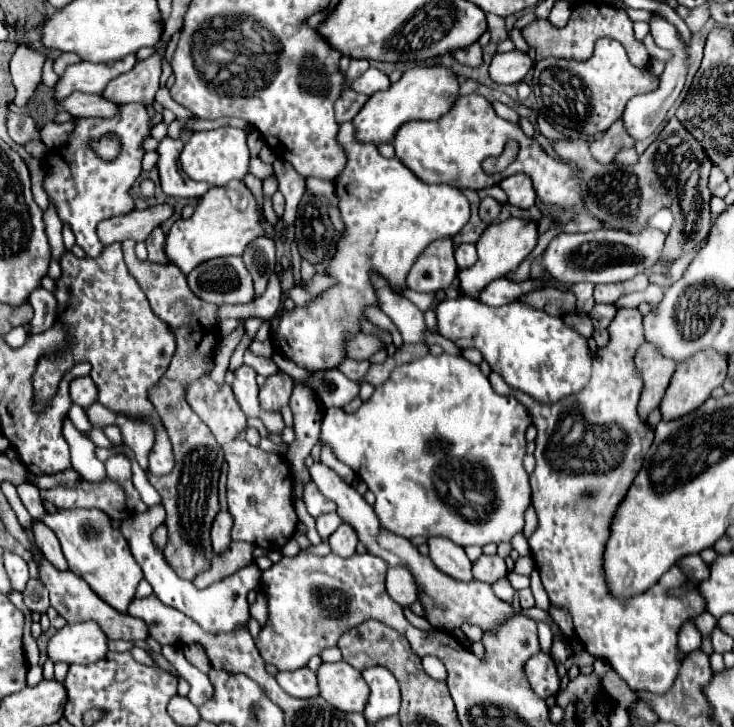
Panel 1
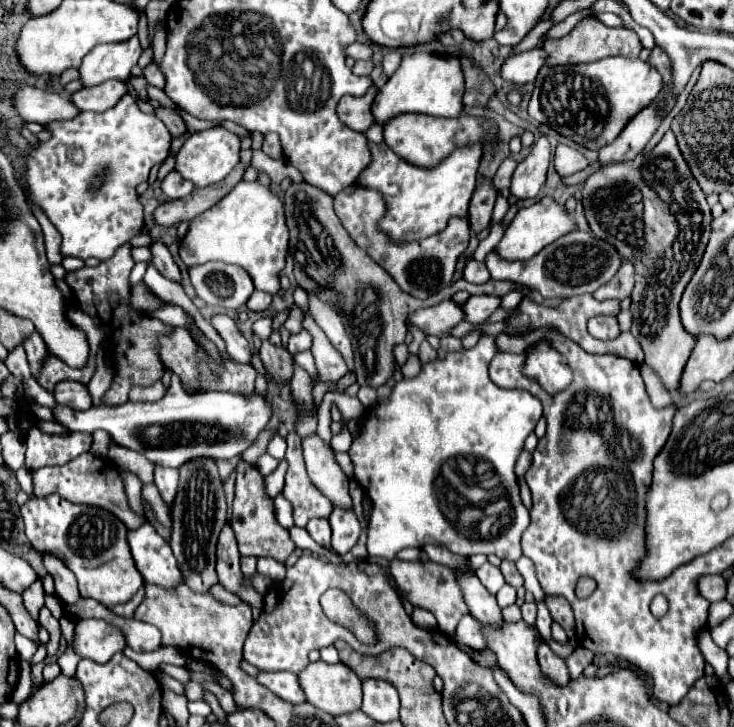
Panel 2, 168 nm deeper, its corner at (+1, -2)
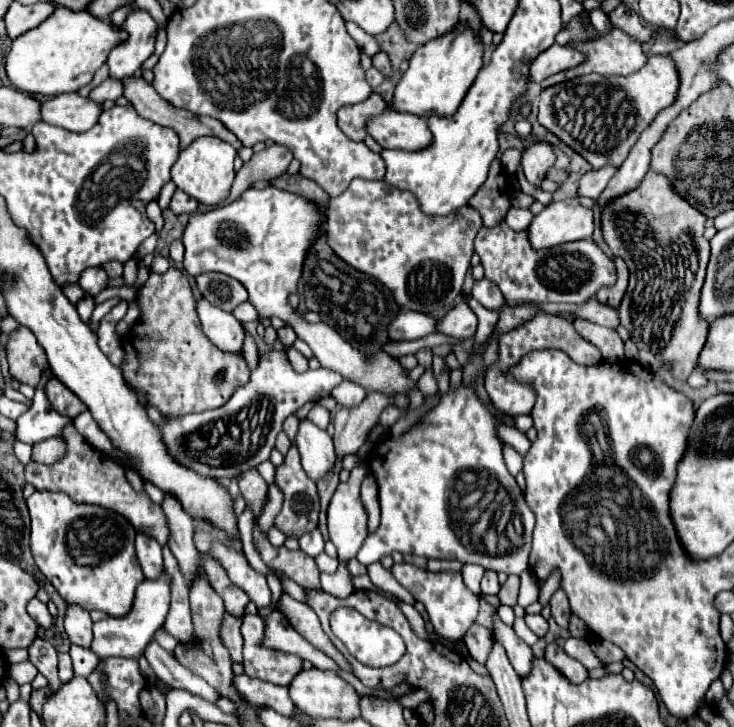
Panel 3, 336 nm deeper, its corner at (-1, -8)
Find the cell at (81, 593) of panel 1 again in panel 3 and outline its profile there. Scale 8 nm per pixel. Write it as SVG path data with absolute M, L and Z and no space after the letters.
M156 641L148 643L146 651L144 651L150 667L154 669L154 673L168 683L174 689L186 689L192 695L202 697L208 703L216 703L220 699L220 693L210 687L202 677L194 675L190 669L186 669L182 663L176 661L176 657L168 651L164 651Z

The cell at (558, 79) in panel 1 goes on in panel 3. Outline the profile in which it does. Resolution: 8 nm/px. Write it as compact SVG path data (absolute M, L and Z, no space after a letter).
M654 55L640 71L626 77L582 75L544 89L540 95L538 121L580 153L594 169L606 165L620 167L630 147L638 141L638 135L660 111L676 101L678 87L680 77L674 61L666 55Z

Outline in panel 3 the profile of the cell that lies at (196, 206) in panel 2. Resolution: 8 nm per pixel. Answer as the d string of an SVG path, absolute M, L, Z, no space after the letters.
M276 143L272 147L266 147L260 153L254 153L252 159L248 163L244 163L242 169L236 173L230 197L222 205L238 199L248 187L252 187L254 181L260 181L260 179L270 181L270 179L286 173L292 159L294 159L292 151L288 147L276 145Z

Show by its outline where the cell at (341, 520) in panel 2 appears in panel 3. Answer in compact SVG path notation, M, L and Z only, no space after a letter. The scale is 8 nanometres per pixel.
M356 467L346 483L340 483L328 507L328 533L338 549L338 559L356 557L368 535L368 513L360 499L360 485L366 477L364 467Z

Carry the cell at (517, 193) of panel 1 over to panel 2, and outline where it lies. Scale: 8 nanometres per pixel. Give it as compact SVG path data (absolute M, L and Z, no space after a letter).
M540 137L534 143L530 155L514 169L510 193L522 201L534 199L546 181L548 163L550 163L550 143L546 137Z

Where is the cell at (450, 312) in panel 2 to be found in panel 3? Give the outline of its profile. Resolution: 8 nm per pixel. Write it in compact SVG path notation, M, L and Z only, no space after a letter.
M400 311L388 327L388 335L392 341L412 341L424 335L434 333L436 329L436 319L424 315L424 313L414 313L414 311Z

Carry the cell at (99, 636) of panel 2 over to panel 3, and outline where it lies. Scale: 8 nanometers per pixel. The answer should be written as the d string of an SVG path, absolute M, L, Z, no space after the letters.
M166 571L158 579L144 579L136 589L134 607L126 617L106 617L94 623L94 641L92 651L100 657L142 657L146 645L152 641L158 627L162 627L170 607L170 575Z

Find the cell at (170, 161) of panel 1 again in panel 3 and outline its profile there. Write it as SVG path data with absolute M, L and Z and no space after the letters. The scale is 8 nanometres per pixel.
M176 189L174 197L172 197L172 203L170 203L170 209L176 213L176 215L182 215L182 213L196 213L198 211L198 201L188 197L184 191Z

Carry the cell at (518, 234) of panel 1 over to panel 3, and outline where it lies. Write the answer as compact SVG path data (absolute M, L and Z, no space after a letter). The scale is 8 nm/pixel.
M564 199L564 201L550 203L548 207L544 207L540 215L534 217L532 225L528 227L530 243L534 249L556 247L562 243L578 241L578 239L590 239L592 233L594 233L594 213L588 207L582 207L578 199Z

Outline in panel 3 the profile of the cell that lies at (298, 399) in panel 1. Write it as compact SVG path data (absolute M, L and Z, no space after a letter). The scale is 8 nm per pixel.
M294 347L286 349L286 355L288 355L288 359L290 359L290 363L292 363L294 371L298 371L298 373L304 373L304 371L308 369L308 359L306 359L306 357L304 357L300 351L296 351Z

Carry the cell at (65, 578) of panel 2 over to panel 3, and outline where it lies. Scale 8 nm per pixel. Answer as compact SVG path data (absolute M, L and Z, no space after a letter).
M68 605L64 627L66 627L66 633L68 633L68 637L70 637L70 641L74 645L90 649L90 643L92 643L92 619L82 607Z

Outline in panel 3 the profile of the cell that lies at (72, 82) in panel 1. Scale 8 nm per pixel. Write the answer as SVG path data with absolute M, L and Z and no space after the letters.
M134 7L122 23L122 29L126 29L128 39L126 43L120 43L110 51L110 57L106 61L110 67L110 77L118 81L134 75L142 67L142 63L154 53L158 23L148 11Z

